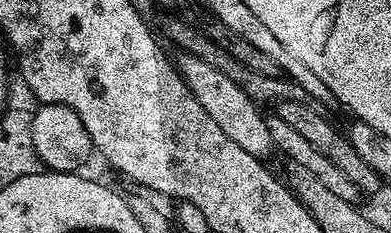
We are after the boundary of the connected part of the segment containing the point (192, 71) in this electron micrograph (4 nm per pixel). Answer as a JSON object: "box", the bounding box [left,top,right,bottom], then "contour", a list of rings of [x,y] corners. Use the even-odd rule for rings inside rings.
{"box":[178,55,274,159],"contour":[[[191,55],[181,58],[181,61],[178,61],[179,71],[198,103],[202,103],[206,115],[210,115],[210,119],[214,119],[214,123],[218,123],[218,127],[222,127],[222,131],[226,131],[226,135],[230,135],[230,139],[238,143],[238,147],[250,151],[250,155],[268,159],[268,156],[274,153],[274,146],[265,114],[262,115],[256,110],[259,109],[257,102],[252,101],[250,95],[246,95],[246,91],[242,91],[238,83],[234,83],[234,79],[222,75],[222,71],[218,71],[210,63]]]}

